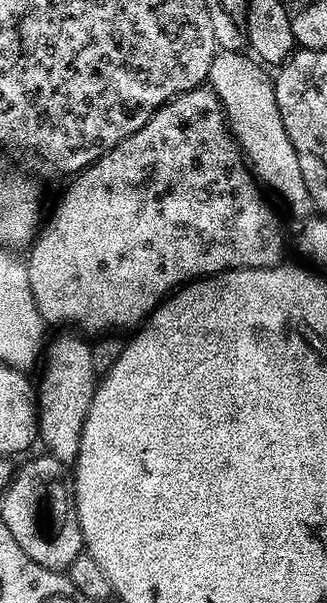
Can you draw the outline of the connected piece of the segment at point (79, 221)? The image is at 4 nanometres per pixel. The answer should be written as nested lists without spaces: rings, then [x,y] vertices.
[[[201,86],[195,88],[189,92],[184,92],[181,96],[176,96],[171,103],[164,104],[163,107],[152,116],[152,120],[146,122],[146,126],[142,130],[138,130],[130,138],[126,138],[116,149],[109,152],[103,160],[98,160],[96,163],[89,166],[89,168],[85,168],[84,171],[79,173],[73,180],[76,181],[65,190],[64,198],[61,200],[56,213],[53,214],[52,221],[50,221],[49,224],[47,221],[46,227],[39,233],[39,236],[31,245],[30,253],[32,252],[32,254],[26,258],[26,263],[28,265],[28,285],[34,294],[34,302],[38,306],[38,314],[44,319],[45,325],[65,324],[65,326],[68,327],[65,329],[79,330],[84,334],[89,334],[88,332],[98,332],[96,334],[120,334],[125,331],[123,328],[133,327],[132,329],[135,329],[137,326],[143,325],[144,321],[147,320],[173,292],[177,291],[177,289],[183,285],[190,284],[194,280],[218,276],[221,272],[229,272],[235,268],[274,268],[285,259],[284,228],[280,225],[280,220],[276,217],[275,210],[268,205],[267,198],[260,193],[260,191],[262,191],[261,185],[258,183],[257,177],[254,175],[251,167],[246,163],[246,157],[244,153],[241,152],[239,144],[236,143],[236,137],[232,135],[232,129],[228,127],[228,121],[224,115],[224,110],[220,106],[220,99],[216,96],[215,92],[212,91],[211,87]]]

